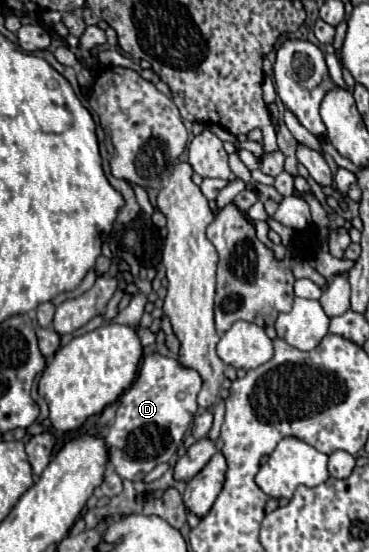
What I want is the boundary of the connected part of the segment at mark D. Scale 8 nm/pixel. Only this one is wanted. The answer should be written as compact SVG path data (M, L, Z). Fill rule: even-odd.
M151 353L143 359L139 377L121 395L113 423L107 427L103 441L109 451L109 463L115 473L127 481L143 481L155 465L169 461L189 429L197 413L197 393L203 381L191 367L183 367L177 359Z

